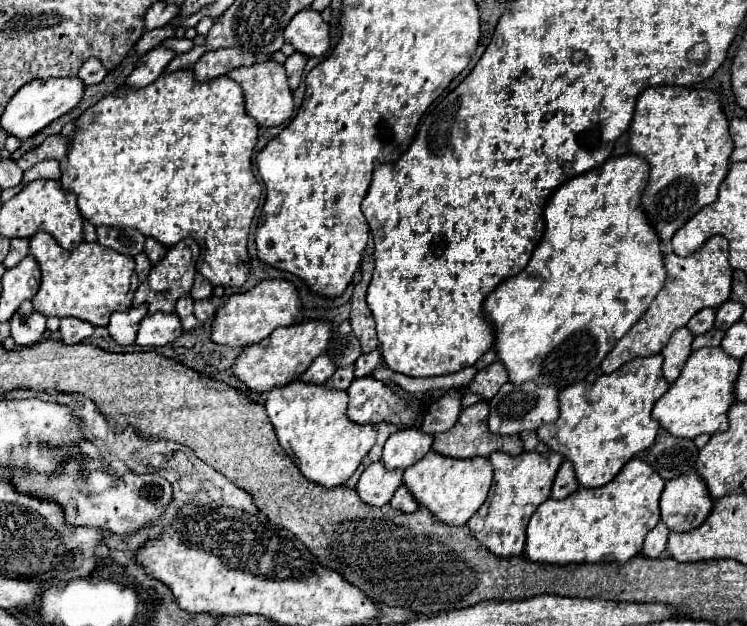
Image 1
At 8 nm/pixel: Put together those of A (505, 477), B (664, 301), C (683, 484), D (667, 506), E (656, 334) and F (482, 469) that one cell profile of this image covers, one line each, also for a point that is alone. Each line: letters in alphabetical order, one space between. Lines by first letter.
A
B E
C D
F

